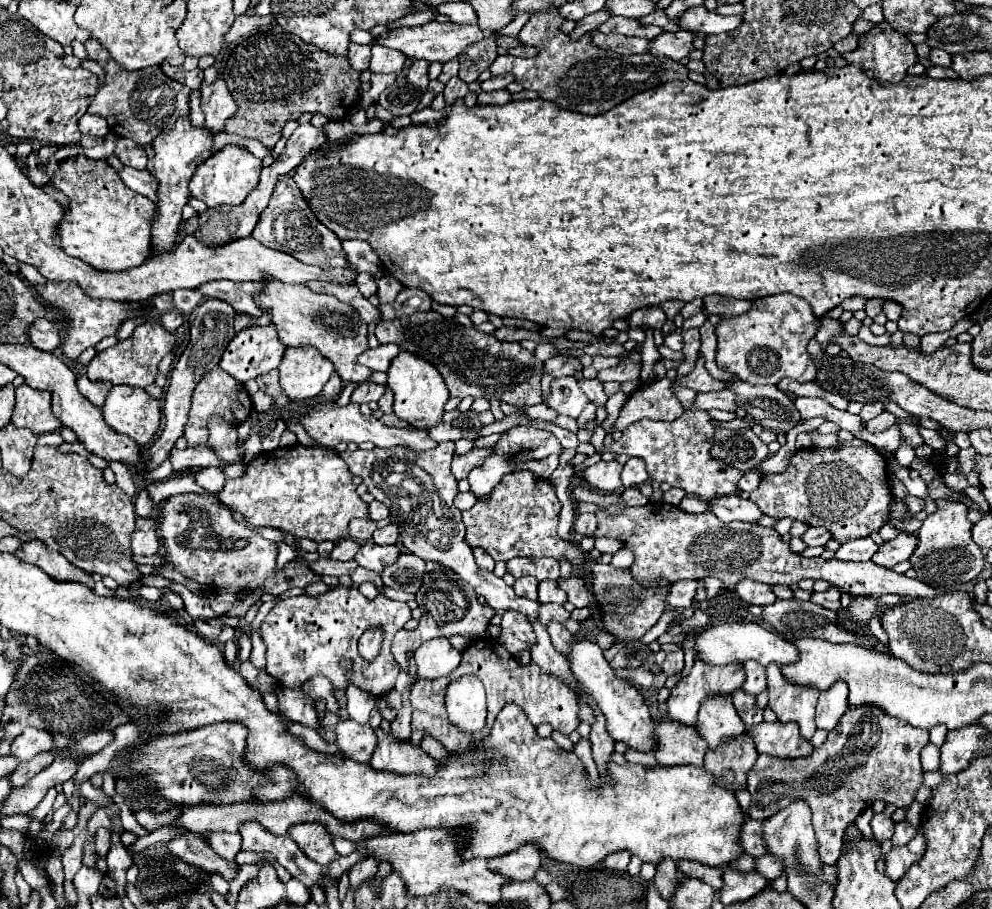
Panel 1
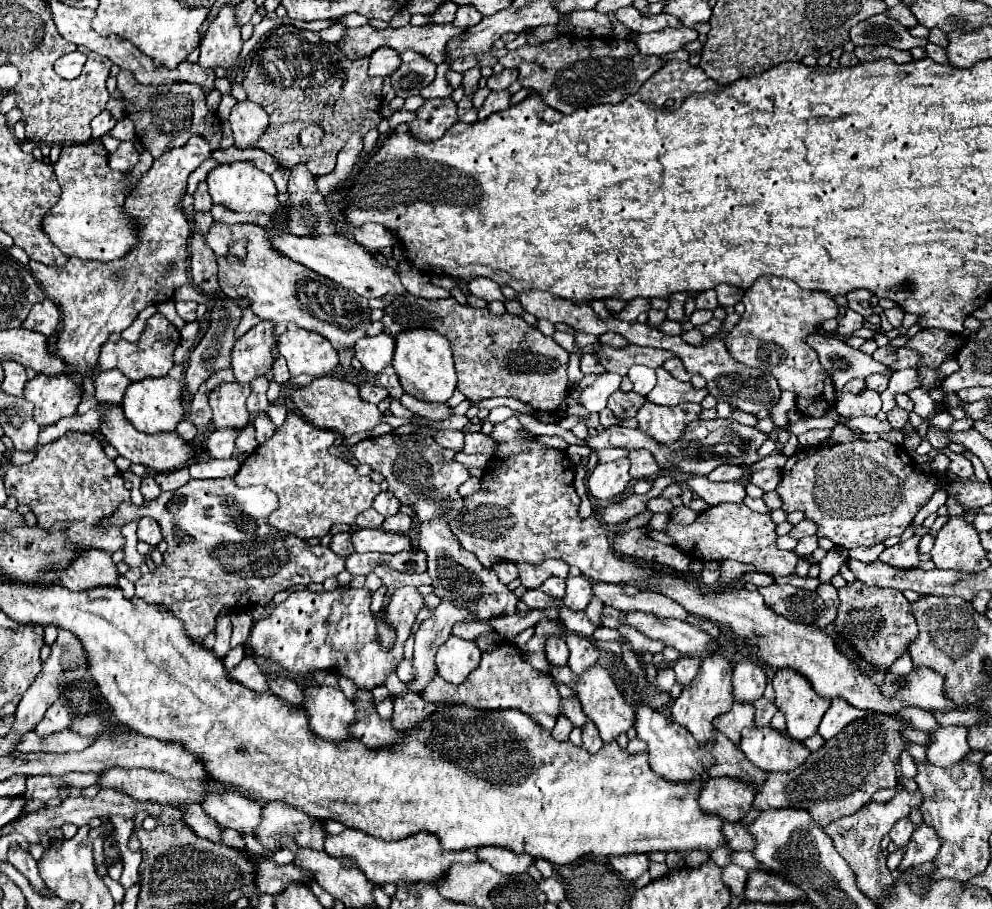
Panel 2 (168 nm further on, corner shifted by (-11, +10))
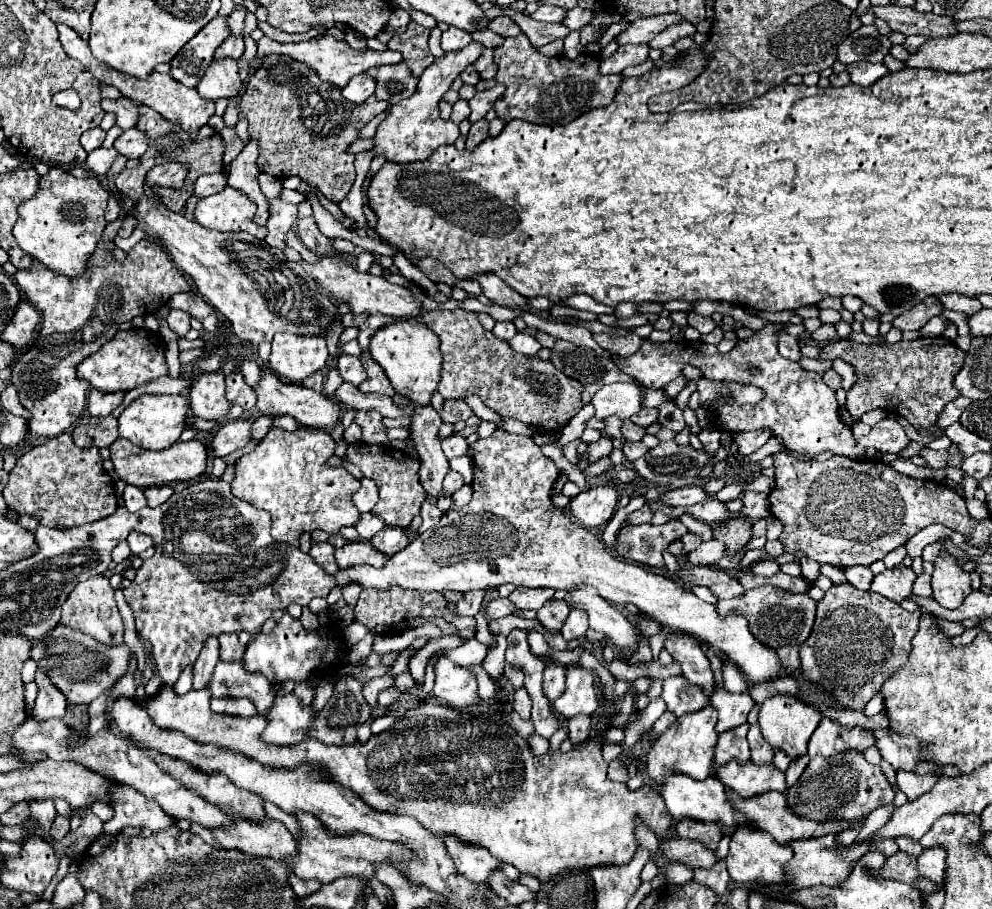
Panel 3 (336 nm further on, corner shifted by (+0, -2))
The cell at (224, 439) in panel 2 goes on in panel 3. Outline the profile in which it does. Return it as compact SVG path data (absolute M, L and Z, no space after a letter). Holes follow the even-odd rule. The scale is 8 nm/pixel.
M247 417L247 419L235 419L235 421L227 421L213 439L213 455L215 457L225 457L237 449L243 449L249 439L251 439L251 425L253 425L255 417Z

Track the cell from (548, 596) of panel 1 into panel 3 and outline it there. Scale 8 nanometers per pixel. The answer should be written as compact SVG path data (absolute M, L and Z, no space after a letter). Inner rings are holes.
M571 611L569 617L567 617L567 623L563 625L561 635L563 635L565 641L573 641L573 639L583 637L587 629L589 629L587 615L583 615L583 611Z

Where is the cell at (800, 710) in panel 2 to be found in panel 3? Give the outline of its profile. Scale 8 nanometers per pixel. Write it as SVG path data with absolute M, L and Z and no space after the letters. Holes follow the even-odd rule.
M775 695L767 699L759 709L759 727L765 741L773 749L781 749L791 759L797 759L807 753L807 741L813 735L813 731L819 727L821 719L823 715L815 707L809 707L791 695Z

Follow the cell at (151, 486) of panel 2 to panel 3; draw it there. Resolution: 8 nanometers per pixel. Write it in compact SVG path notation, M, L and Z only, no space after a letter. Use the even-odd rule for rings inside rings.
M127 485L125 491L123 491L123 503L131 513L135 513L135 511L139 511L139 509L143 509L147 505L147 499L145 499L145 495L143 495L143 491L139 487Z

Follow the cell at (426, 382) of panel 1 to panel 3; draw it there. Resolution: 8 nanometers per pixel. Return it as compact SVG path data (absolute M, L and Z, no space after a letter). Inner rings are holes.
M417 321L387 323L371 337L369 353L385 369L397 393L407 395L407 399L415 399L415 403L429 405L441 373L439 337L431 329L427 329L423 323Z

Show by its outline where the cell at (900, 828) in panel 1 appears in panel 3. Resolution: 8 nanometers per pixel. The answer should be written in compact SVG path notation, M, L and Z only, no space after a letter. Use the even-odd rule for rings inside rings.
M933 847L933 849L925 849L919 857L917 857L917 867L919 873L925 879L931 879L933 883L945 883L945 857L947 851L943 847Z

